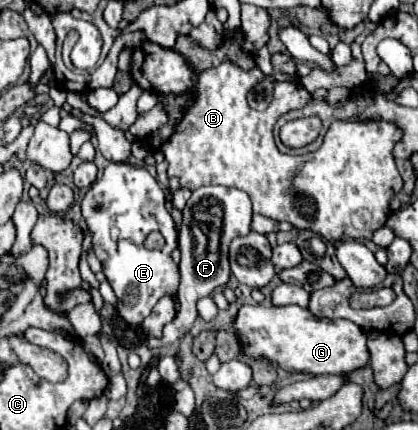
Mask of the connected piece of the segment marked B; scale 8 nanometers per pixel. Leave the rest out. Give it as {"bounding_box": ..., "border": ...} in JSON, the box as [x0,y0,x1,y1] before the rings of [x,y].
{"bounding_box":[132,40,402,242],"border":[[[144,40],[138,48],[132,52],[132,78],[138,86],[142,86],[146,92],[154,94],[172,94],[172,96],[188,96],[194,90],[194,98],[190,104],[184,106],[184,114],[180,122],[174,128],[174,134],[166,142],[166,162],[168,162],[168,176],[178,178],[182,188],[196,190],[200,186],[208,184],[220,184],[220,186],[236,186],[244,190],[252,203],[252,210],[256,214],[268,216],[278,222],[288,222],[294,228],[300,230],[312,230],[324,236],[326,240],[338,242],[342,238],[372,238],[374,230],[384,226],[388,212],[390,212],[390,200],[394,194],[402,190],[402,178],[394,164],[392,148],[402,138],[402,130],[396,126],[396,122],[342,122],[334,120],[322,138],[322,146],[316,152],[308,152],[304,156],[300,154],[280,154],[272,128],[276,120],[298,108],[304,108],[312,102],[312,96],[306,92],[304,86],[296,82],[276,82],[274,86],[274,98],[270,106],[262,112],[252,110],[248,106],[248,92],[254,88],[255,81],[265,79],[265,74],[259,69],[242,70],[238,64],[222,62],[216,68],[208,68],[202,72],[194,72],[192,66],[184,60],[182,54],[162,48],[160,44],[154,44],[150,40]]]}

